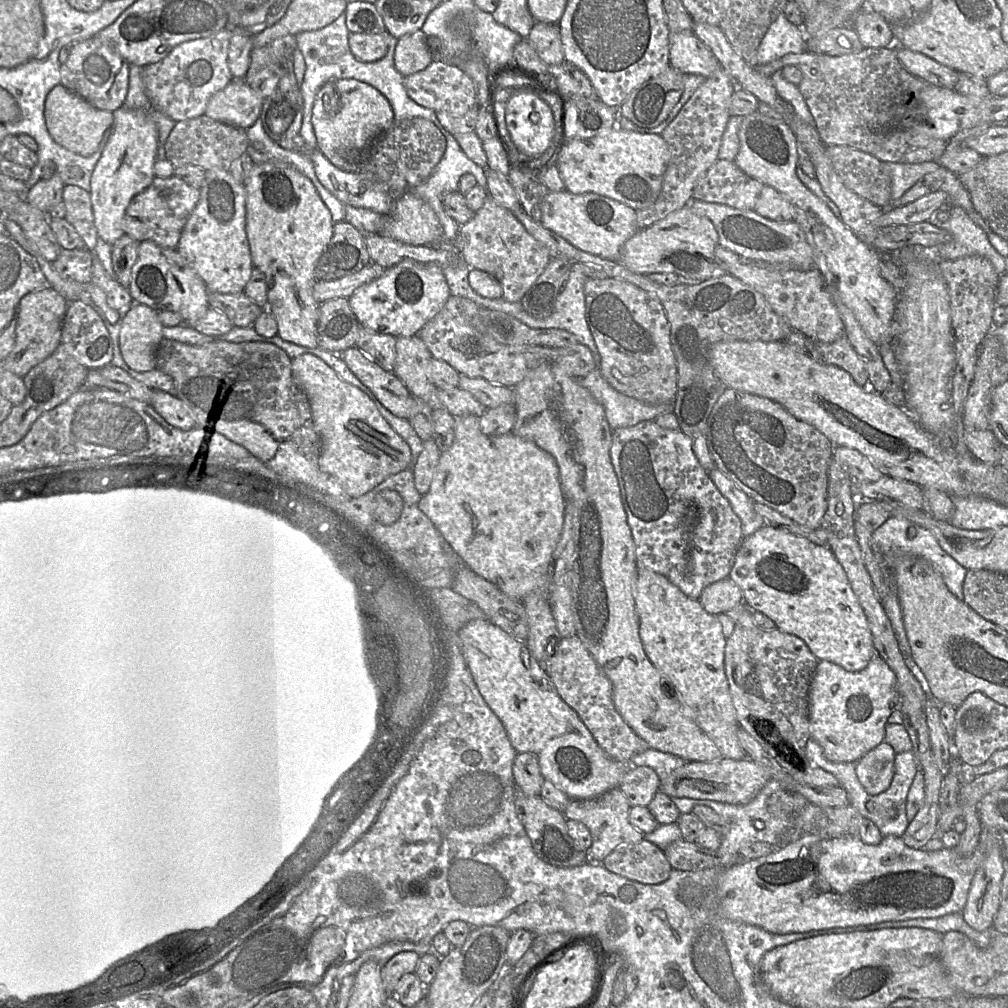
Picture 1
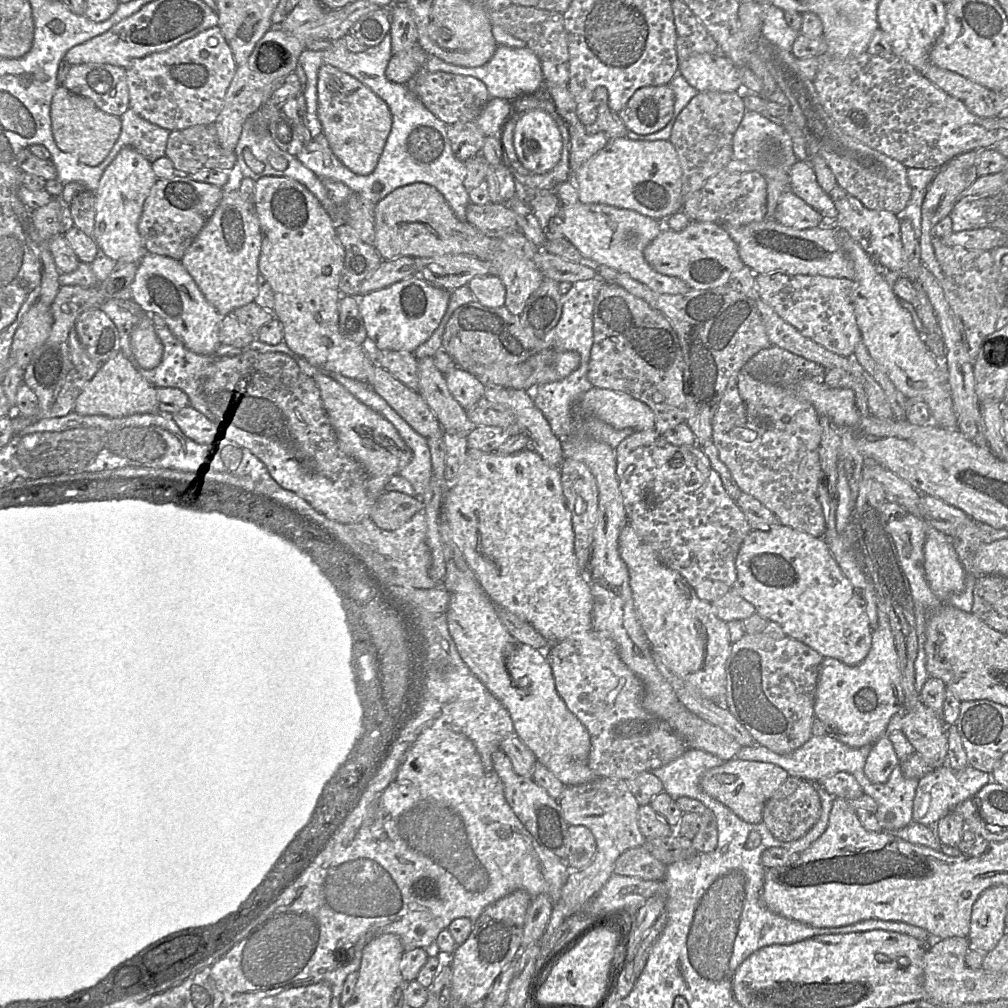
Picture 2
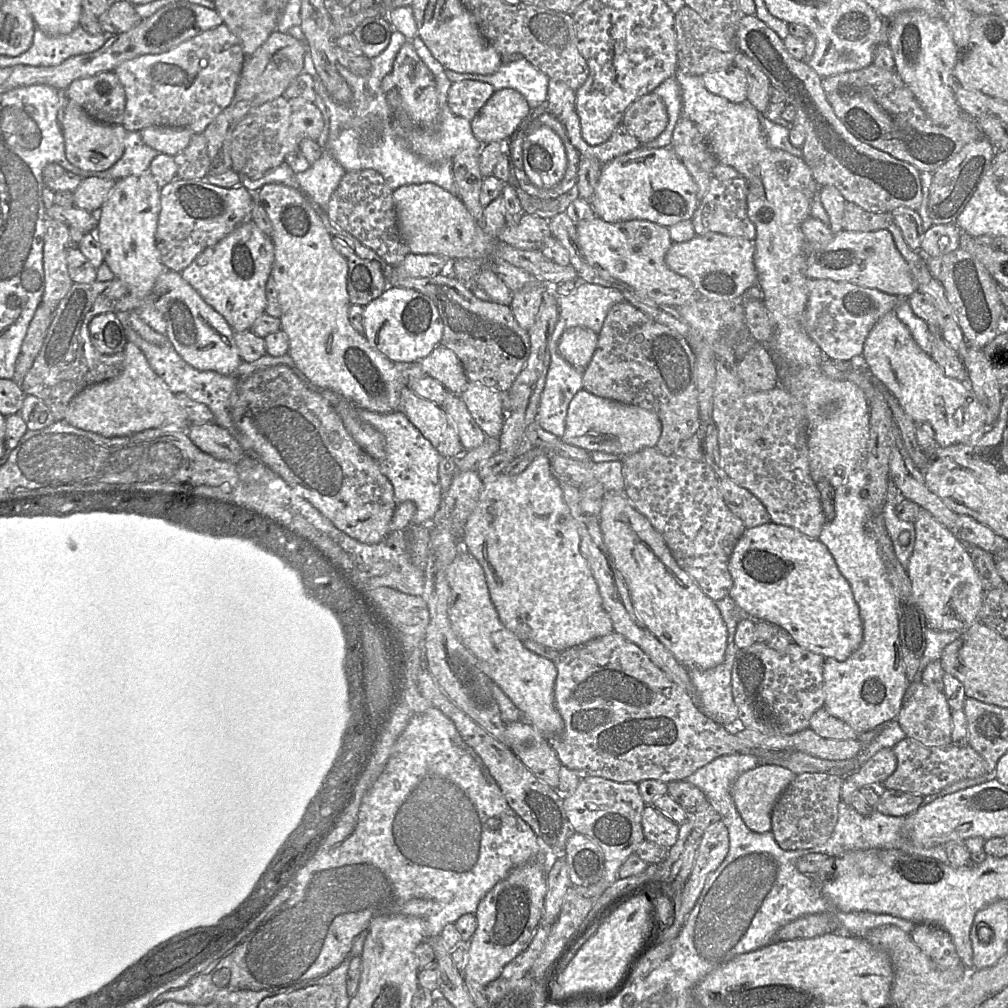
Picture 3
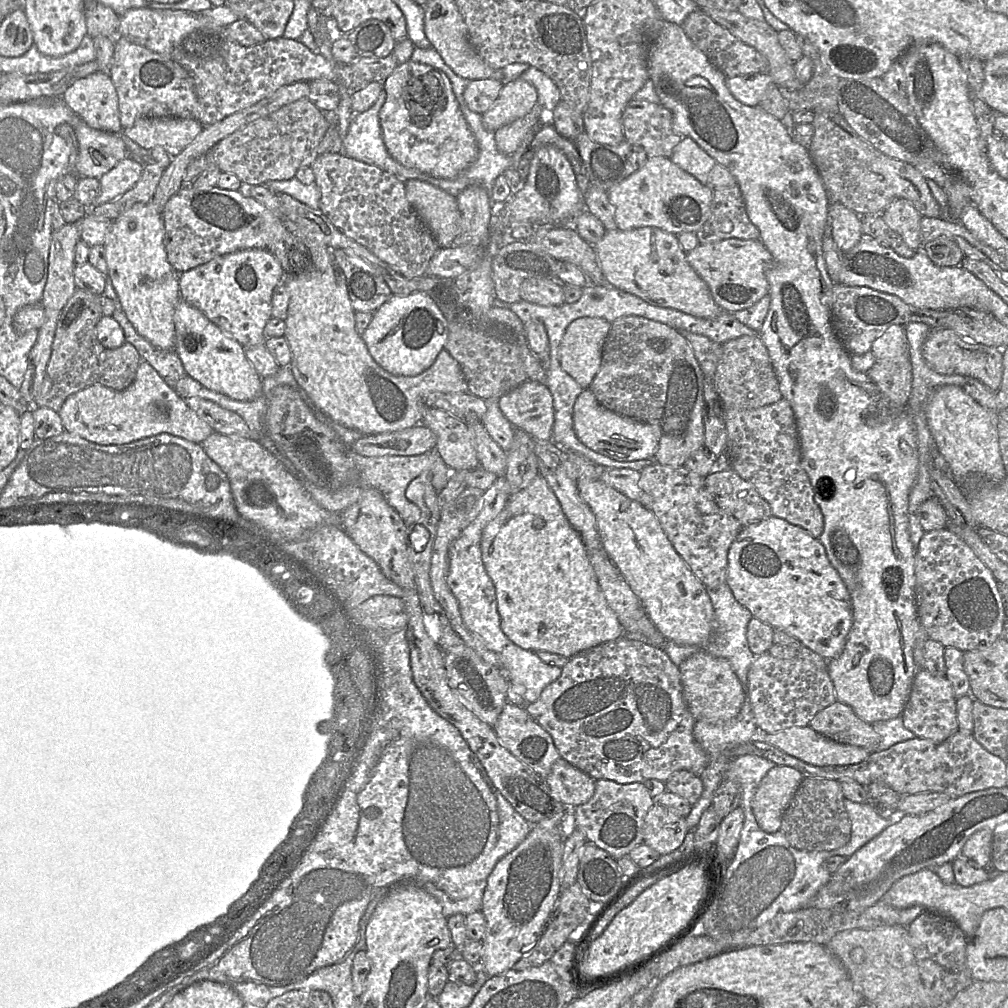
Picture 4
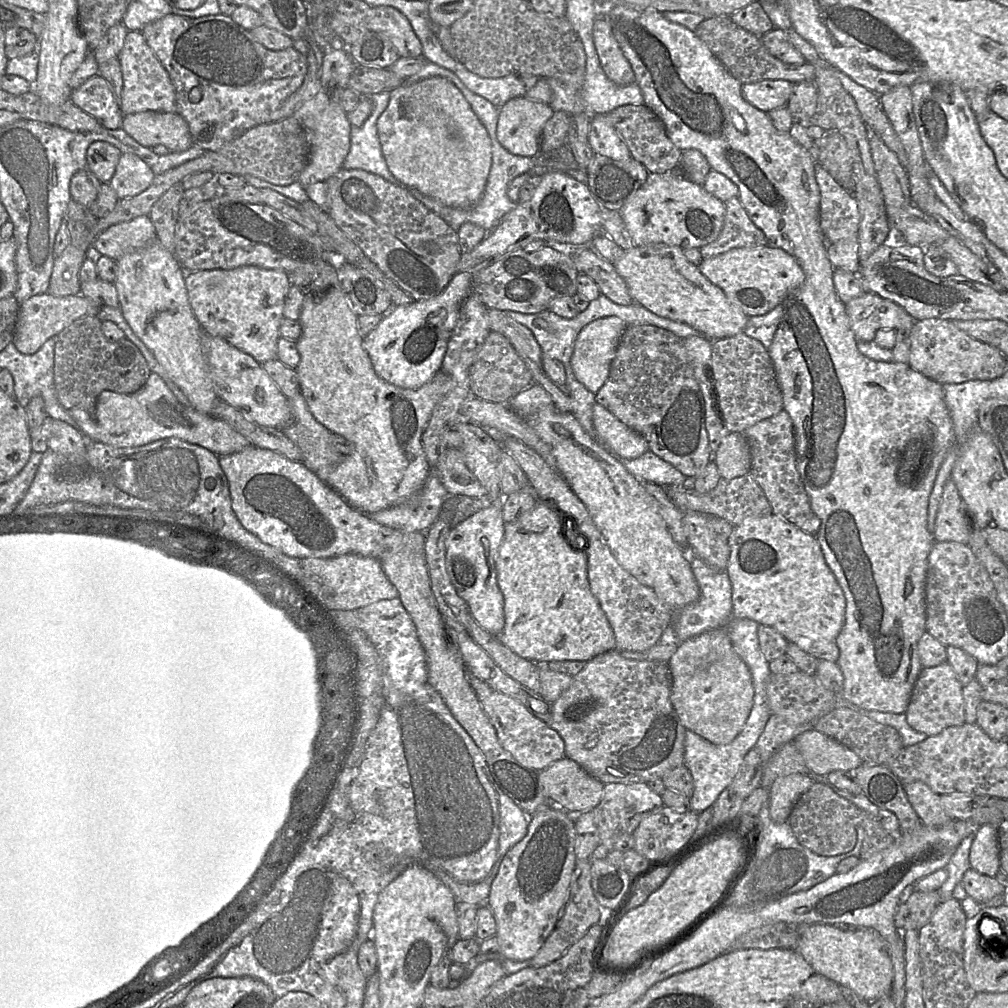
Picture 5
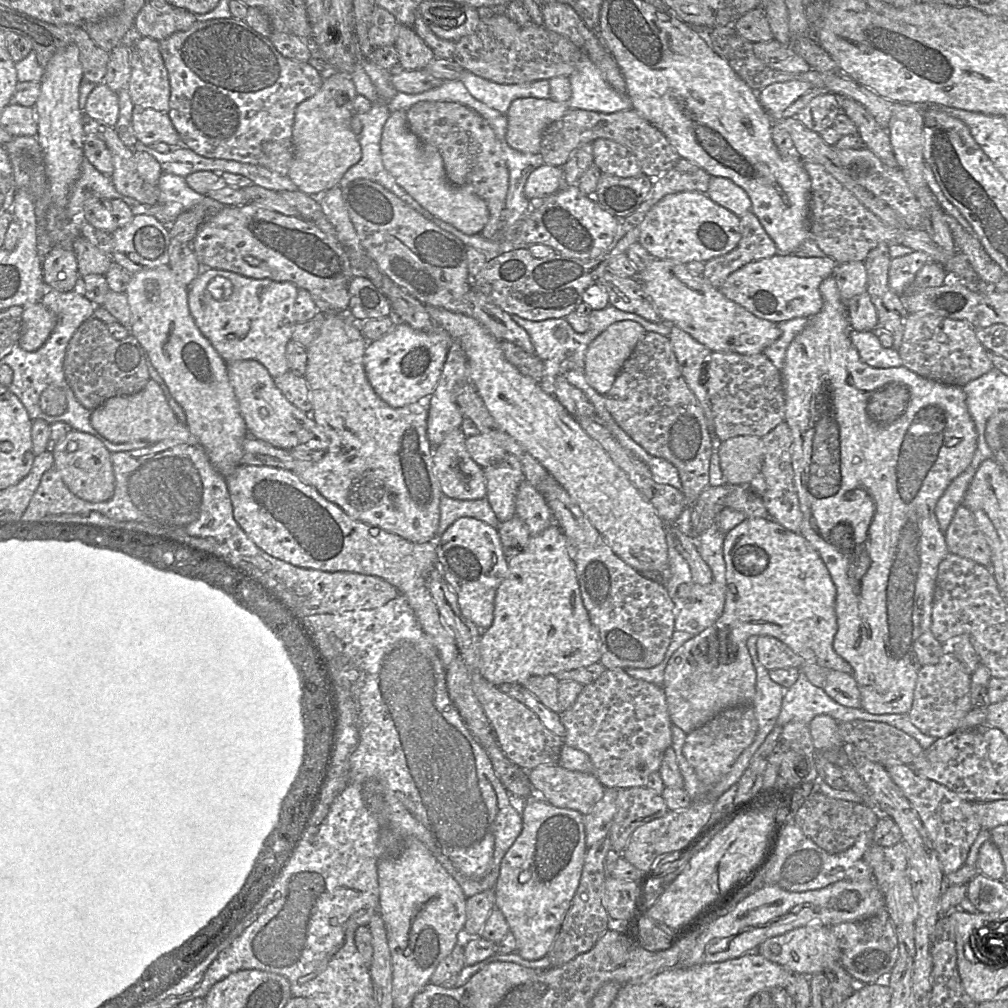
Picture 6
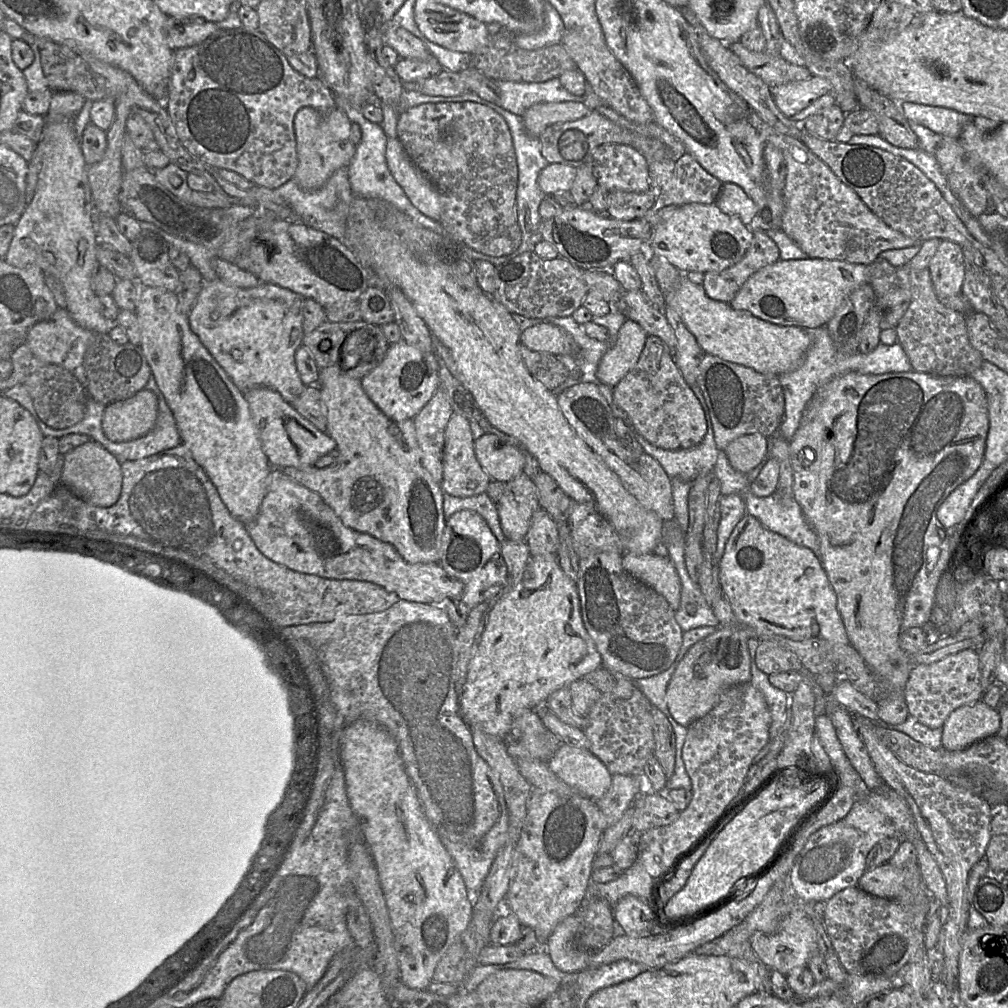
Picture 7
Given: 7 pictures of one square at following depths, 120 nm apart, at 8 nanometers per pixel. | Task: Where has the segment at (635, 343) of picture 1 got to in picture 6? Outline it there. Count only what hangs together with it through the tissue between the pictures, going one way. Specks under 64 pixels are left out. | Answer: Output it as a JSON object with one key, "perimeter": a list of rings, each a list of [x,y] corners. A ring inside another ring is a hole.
{"perimeter":[[[647,331],[623,364],[604,398],[606,409],[621,429],[649,454],[663,458],[677,468],[686,503],[692,506],[710,485],[710,460],[713,452],[717,451],[713,450],[704,411],[681,373],[669,337]]]}

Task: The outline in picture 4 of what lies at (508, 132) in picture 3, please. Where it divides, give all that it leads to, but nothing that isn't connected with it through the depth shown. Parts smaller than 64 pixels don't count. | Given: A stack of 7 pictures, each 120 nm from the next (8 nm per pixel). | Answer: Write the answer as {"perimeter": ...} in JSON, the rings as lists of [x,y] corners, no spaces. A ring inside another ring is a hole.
{"perimeter":[[[517,79],[503,84],[498,98],[488,111],[482,114],[483,127],[491,132],[496,132],[499,128],[512,123],[525,116],[538,105],[538,94],[535,87],[521,79]]]}

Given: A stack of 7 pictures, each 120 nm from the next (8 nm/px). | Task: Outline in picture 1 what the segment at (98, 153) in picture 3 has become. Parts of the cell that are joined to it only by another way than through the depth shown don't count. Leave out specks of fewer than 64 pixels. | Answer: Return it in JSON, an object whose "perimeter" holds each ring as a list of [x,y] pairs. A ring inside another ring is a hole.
{"perimeter":[[[59,84],[46,98],[45,120],[48,132],[56,143],[76,154],[88,157],[97,151],[105,132],[112,128],[114,116],[112,112],[96,108],[75,92]]]}

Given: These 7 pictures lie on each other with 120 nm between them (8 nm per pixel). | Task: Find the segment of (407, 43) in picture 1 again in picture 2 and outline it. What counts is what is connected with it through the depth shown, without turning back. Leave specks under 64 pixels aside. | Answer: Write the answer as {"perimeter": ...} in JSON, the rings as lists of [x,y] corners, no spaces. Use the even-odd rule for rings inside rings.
{"perimeter":[[[415,44],[407,50],[393,54],[386,69],[386,77],[389,81],[406,84],[427,61],[428,54],[419,45]]]}

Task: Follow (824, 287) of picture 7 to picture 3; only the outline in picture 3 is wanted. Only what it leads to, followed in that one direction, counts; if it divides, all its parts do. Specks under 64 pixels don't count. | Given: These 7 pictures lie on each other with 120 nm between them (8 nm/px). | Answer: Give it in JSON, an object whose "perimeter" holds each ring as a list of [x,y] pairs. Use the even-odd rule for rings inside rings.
{"perimeter":[[[708,232],[686,242],[673,242],[665,255],[665,263],[673,272],[688,278],[702,298],[734,301],[743,298],[757,284],[754,254],[753,240]]]}

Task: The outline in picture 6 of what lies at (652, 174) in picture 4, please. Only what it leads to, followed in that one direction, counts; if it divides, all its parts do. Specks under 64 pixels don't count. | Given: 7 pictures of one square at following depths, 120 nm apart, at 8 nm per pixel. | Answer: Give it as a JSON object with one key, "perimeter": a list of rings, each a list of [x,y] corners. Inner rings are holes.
{"perimeter":[[[683,191],[663,197],[644,219],[638,243],[655,259],[687,264],[706,262],[733,250],[741,239],[740,219],[732,211],[698,191]]]}

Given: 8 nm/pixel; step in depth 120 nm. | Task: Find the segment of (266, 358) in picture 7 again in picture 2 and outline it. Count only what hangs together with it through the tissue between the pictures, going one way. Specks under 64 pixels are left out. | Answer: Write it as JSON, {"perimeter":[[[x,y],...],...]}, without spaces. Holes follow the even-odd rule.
{"perimeter":[[[223,191],[213,215],[180,262],[221,316],[232,315],[235,309],[254,302],[258,294],[261,245],[261,228],[254,203],[243,200],[237,191]]]}

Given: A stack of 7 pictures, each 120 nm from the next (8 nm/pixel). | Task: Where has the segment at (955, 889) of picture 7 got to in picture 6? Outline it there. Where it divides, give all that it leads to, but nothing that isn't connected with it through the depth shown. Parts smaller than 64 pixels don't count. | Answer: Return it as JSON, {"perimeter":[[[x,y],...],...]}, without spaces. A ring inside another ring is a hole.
{"perimeter":[[[896,764],[884,767],[917,811],[938,853],[943,873],[948,875],[960,869],[965,864],[970,847],[982,829],[973,811],[972,802],[934,780],[917,775],[908,765]]]}

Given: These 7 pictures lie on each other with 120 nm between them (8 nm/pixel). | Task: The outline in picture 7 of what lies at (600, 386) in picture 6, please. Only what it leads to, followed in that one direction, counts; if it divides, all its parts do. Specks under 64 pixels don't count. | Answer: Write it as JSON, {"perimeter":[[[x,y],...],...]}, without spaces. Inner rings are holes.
{"perimeter":[[[627,319],[619,329],[614,346],[601,358],[597,378],[610,387],[618,384],[637,364],[647,336],[641,326]]]}

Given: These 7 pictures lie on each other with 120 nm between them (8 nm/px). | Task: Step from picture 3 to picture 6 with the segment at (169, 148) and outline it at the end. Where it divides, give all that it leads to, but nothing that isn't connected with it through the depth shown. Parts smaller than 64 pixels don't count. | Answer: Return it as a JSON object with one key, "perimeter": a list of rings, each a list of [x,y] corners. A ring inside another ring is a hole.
{"perimeter":[[[134,106],[132,127],[137,140],[146,146],[164,142],[171,150],[182,147],[182,140],[167,113]]]}

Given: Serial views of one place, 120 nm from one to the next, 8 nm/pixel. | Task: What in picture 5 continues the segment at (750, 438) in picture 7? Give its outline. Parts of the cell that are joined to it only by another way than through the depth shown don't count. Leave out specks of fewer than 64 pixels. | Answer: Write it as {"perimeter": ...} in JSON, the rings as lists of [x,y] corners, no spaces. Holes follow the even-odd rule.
{"perimeter":[[[730,432],[721,441],[713,459],[722,479],[730,480],[750,473],[751,453],[741,432]]]}

